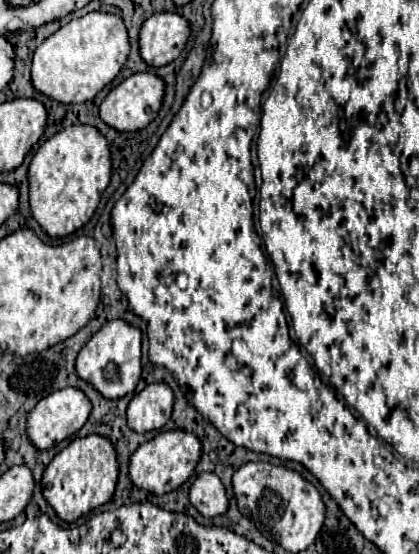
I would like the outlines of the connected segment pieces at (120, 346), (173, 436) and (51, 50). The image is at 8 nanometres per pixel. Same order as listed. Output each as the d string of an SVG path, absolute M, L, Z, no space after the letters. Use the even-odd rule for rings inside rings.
M112 320L104 324L80 350L76 358L76 374L88 384L92 384L106 400L118 400L126 394L132 394L142 374L140 340L142 340L140 330L128 326L122 320ZM108 362L110 362L110 372L108 372Z
M160 432L150 442L142 444L132 456L128 466L128 478L134 486L148 494L168 494L176 490L180 484L184 484L190 474L194 472L196 464L200 460L200 440L194 434L188 432Z
M90 12L74 18L56 34L48 36L32 58L32 86L44 96L62 104L82 104L92 100L120 72L130 52L128 32L124 22L114 14Z

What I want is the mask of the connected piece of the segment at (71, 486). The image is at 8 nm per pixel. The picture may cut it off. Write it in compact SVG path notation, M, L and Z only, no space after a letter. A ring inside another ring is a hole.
M90 434L86 438L72 440L62 452L54 456L54 460L46 466L42 476L42 494L44 500L54 508L60 520L74 522L82 514L102 506L114 494L118 478L118 462L112 444L98 434Z

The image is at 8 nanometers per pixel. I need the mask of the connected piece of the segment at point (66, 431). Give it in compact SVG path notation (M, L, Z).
M76 388L56 390L48 398L42 398L34 406L34 410L28 414L28 418L26 418L26 434L28 434L30 442L34 444L34 448L50 450L56 444L60 444L62 440L66 440L68 436L76 434L84 426L84 422L88 420L90 410L92 410L92 406L90 406L88 398L84 396L84 392L80 392Z

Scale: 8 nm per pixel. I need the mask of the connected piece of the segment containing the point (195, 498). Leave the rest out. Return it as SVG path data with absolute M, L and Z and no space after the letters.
M202 472L190 486L190 504L204 516L214 518L226 512L228 498L224 486L216 474Z

